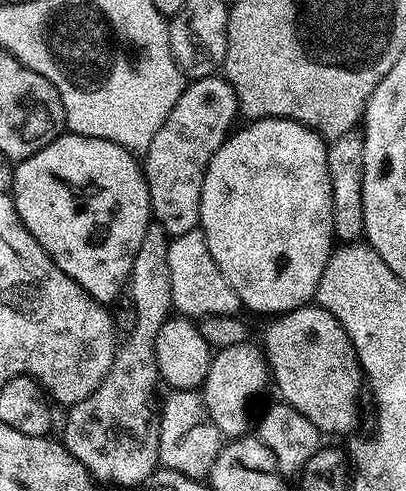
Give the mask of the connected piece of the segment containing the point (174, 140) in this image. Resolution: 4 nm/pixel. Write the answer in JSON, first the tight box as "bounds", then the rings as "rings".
{"bounds":[142,78,238,235],"rings":[[[197,78],[185,85],[178,104],[166,116],[166,124],[150,140],[150,148],[142,155],[144,179],[150,192],[153,219],[168,235],[185,234],[199,227],[202,180],[214,152],[233,133],[235,118],[238,118],[236,93],[228,79]]]}

